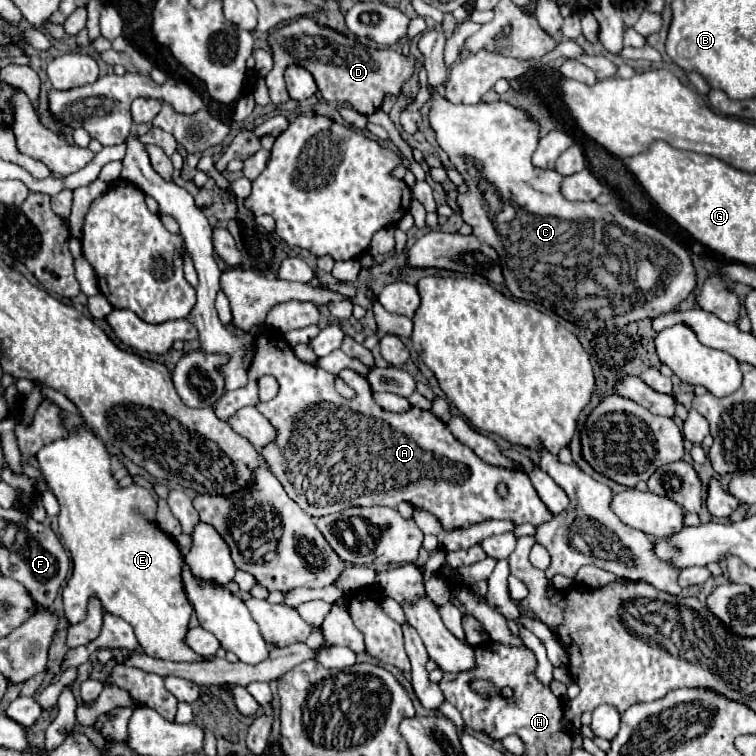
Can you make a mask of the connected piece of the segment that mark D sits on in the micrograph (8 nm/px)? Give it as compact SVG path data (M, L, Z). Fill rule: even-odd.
M302 15L280 27L274 27L268 35L268 45L272 49L274 67L266 75L266 85L270 89L270 99L274 105L282 105L290 99L284 83L284 71L298 63L314 75L314 81L328 103L350 105L362 115L372 115L382 107L386 95L400 95L404 83L416 73L416 59L402 55L394 49L370 49L356 39L348 39L344 33L316 23L312 17Z

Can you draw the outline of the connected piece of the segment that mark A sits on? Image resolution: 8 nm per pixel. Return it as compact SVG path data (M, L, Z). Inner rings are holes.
M268 327L256 337L256 359L248 369L248 385L244 389L226 391L214 407L214 411L220 419L228 419L246 405L254 405L276 427L278 439L276 443L264 447L262 455L268 459L270 471L280 479L288 497L294 499L312 517L330 515L348 507L396 507L400 501L408 501L414 507L424 507L426 511L432 511L448 529L468 527L484 519L506 519L514 525L532 523L538 527L554 517L522 471L484 463L472 449L464 447L448 431L448 425L442 423L432 411L412 407L406 413L392 413L382 409L372 399L368 379L352 369L342 369L338 375L332 375L316 365L302 363L300 359L296 359L284 335L280 331L272 331L272 327ZM262 375L274 375L280 383L280 393L268 403L258 401L258 379ZM336 377L340 377L348 387L356 391L354 399L344 399L336 391ZM500 481L508 485L506 499L500 499L496 493L496 485Z

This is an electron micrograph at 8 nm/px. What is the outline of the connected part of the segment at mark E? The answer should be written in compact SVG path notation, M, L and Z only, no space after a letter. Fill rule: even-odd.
M86 429L72 433L68 439L60 439L44 445L38 451L38 463L46 477L46 483L50 485L52 493L56 495L62 507L58 515L60 537L64 545L70 549L74 563L72 577L68 579L62 591L64 615L68 623L80 623L86 615L88 597L96 595L102 601L104 611L122 617L134 627L138 643L142 651L146 651L148 655L156 655L168 661L200 661L202 657L196 655L188 645L184 645L188 619L190 613L194 611L190 601L186 599L180 577L184 559L172 537L168 537L164 531L160 531L154 525L156 499L152 497L152 493L144 487L134 487L134 485L126 489L118 489L118 483L112 479L110 473L110 455L106 453L104 443Z

